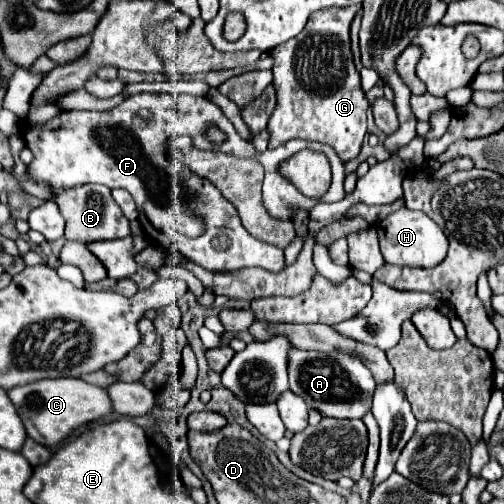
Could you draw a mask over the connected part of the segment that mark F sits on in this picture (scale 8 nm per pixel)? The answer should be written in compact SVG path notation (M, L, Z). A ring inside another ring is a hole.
M131 94L125 96L123 104L115 106L107 112L59 112L59 116L51 118L47 124L39 124L39 128L27 124L23 132L25 146L33 152L35 160L29 164L29 176L37 182L49 182L55 190L73 188L81 184L103 184L107 188L123 188L127 190L139 210L139 224L149 240L153 240L153 230L163 234L179 252L183 252L189 260L201 264L203 268L223 272L237 270L247 266L259 266L269 272L281 272L285 266L277 266L277 250L271 250L269 244L255 240L241 224L237 210L229 204L227 198L221 196L211 182L199 178L183 164L173 164L167 152L167 140L175 136L175 132L183 132L191 136L193 144L201 150L221 150L233 154L237 158L255 158L265 166L265 182L263 182L263 202L269 204L269 212L273 216L291 216L289 208L313 208L307 196L303 196L289 180L279 172L279 164L285 162L285 156L295 156L299 150L313 150L327 156L333 172L331 188L325 192L321 202L339 202L345 198L343 180L345 168L333 148L325 144L315 144L307 140L289 140L277 150L267 150L267 154L257 154L253 144L243 140L233 128L231 120L221 112L217 104L213 104L205 96L187 96L187 94ZM217 126L225 134L225 142L213 146L205 136L205 128ZM181 212L201 214L207 222L207 232L199 238L187 238L173 228L173 218Z

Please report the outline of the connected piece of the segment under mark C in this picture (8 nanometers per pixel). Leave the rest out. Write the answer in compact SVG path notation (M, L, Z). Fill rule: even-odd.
M55 378L55 380L37 380L25 386L15 386L9 392L11 402L21 416L27 436L43 446L55 446L65 440L81 424L99 420L113 412L107 392L99 386L91 386L81 378Z

